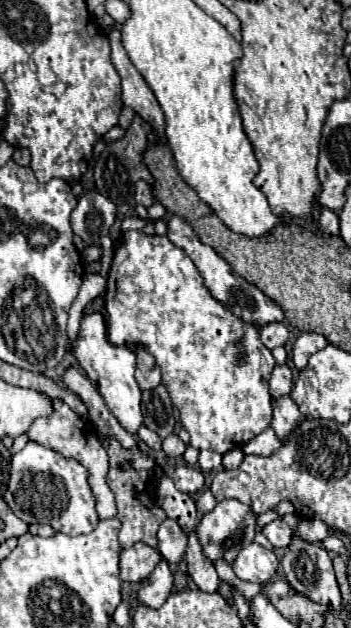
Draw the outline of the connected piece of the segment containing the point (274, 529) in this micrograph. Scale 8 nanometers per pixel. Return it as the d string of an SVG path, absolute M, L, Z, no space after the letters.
M275 519L271 523L267 523L261 533L273 543L273 547L287 547L289 541L291 541L291 535L293 535L293 529L281 521L281 519Z

